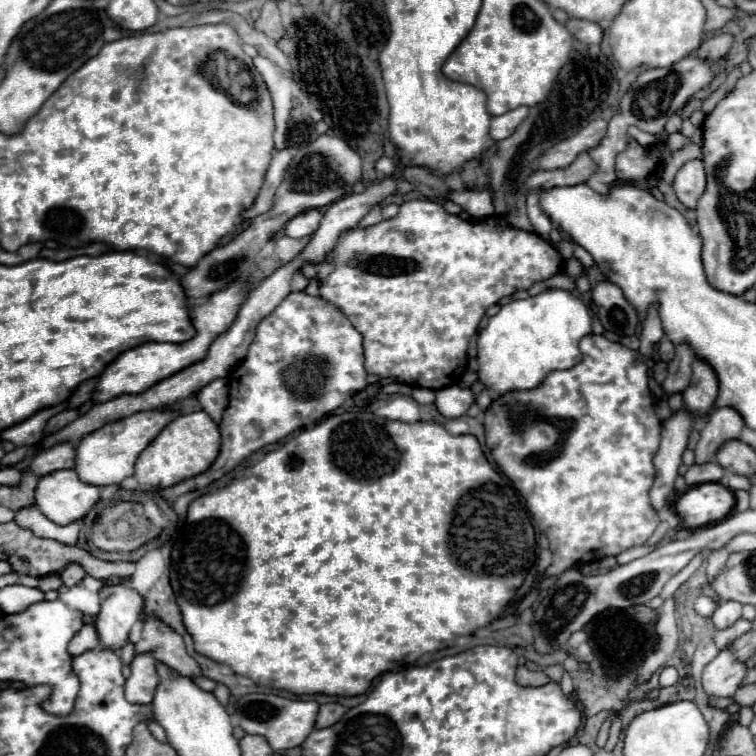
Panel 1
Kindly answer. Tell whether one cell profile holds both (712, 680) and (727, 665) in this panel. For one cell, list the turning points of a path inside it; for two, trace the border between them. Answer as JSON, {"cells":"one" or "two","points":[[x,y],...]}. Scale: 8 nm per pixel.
{"cells":"one","points":[[720,674]]}

